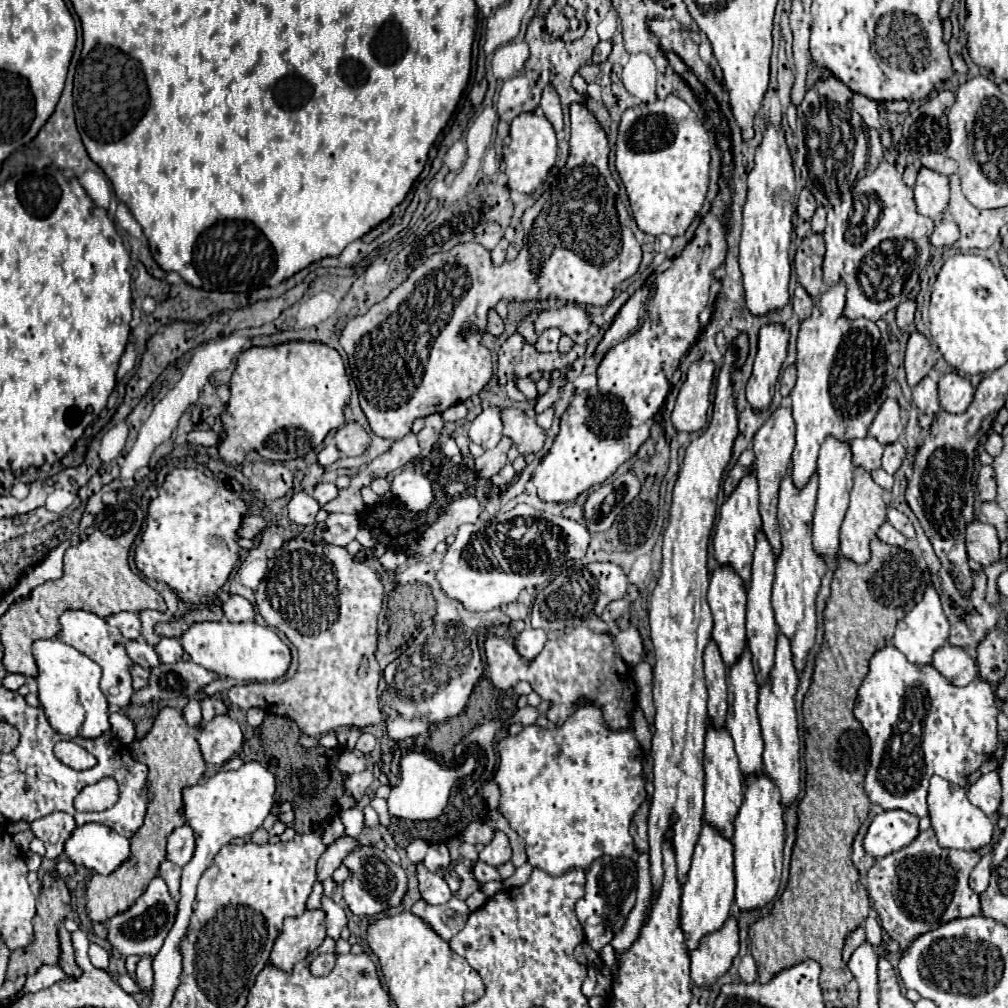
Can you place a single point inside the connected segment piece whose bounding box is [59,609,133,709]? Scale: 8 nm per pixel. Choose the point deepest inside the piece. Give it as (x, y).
(90, 634)

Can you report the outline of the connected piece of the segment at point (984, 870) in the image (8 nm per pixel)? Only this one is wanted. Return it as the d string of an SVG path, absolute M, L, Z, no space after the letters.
M983 855L971 873L971 879L969 879L971 889L975 893L983 893L989 885L989 877L991 877L991 855Z

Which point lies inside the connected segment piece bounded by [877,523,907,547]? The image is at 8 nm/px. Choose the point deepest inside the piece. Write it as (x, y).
(887, 534)

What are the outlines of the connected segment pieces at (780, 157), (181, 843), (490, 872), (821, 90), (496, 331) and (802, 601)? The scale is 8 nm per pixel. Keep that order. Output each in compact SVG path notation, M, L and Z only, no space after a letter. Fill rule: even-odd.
M767 125L763 143L757 147L755 153L755 167L749 173L747 179L749 193L747 193L747 203L743 207L743 233L741 233L741 245L739 245L739 265L743 273L743 287L745 287L745 303L751 315L763 317L771 311L783 309L789 303L789 273L791 273L791 263L789 263L789 243L791 243L791 231L793 231L793 213L795 213L795 173L793 173L793 163L789 149L785 145L785 133L779 127Z
M189 825L175 829L167 839L167 859L183 867L191 861L195 851L195 833Z
M475 861L475 869L473 869L473 873L475 873L475 877L479 879L479 881L483 881L483 879L495 879L495 881L503 881L501 879L501 875L499 875L499 871L495 869L495 867L491 867L491 865L487 865L487 863L483 863L483 861Z
M833 75L819 83L817 93L819 93L821 97L827 97L827 99L837 101L837 103L841 103L841 105L845 105L845 103L853 97L851 89L847 89L847 85L843 85L843 83L841 83L839 79L835 79Z
M491 309L491 313L489 313L489 323L487 323L487 331L491 333L491 335L495 335L495 337L501 337L503 335L503 331L505 331L505 325L503 325L503 319L497 315L497 311L495 309Z
M787 473L779 489L779 511L777 511L783 549L775 563L777 571L773 581L773 609L775 609L775 621L779 625L779 631L791 641L793 665L799 675L803 673L807 655L815 645L815 635L817 635L815 599L819 593L821 575L827 571L823 557L819 557L811 545L811 519L815 511L815 493L817 493L815 477L811 477L811 481L807 483L807 489L795 489Z

